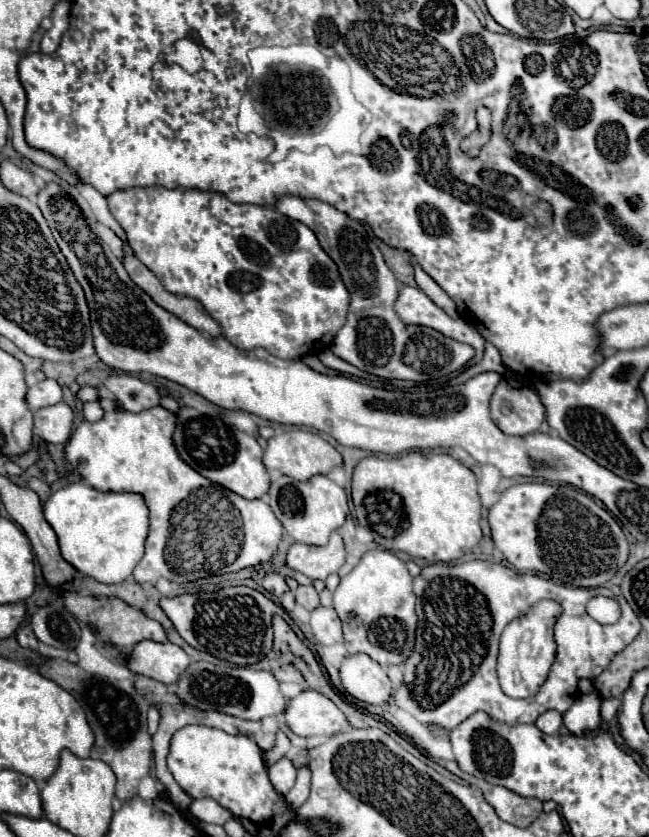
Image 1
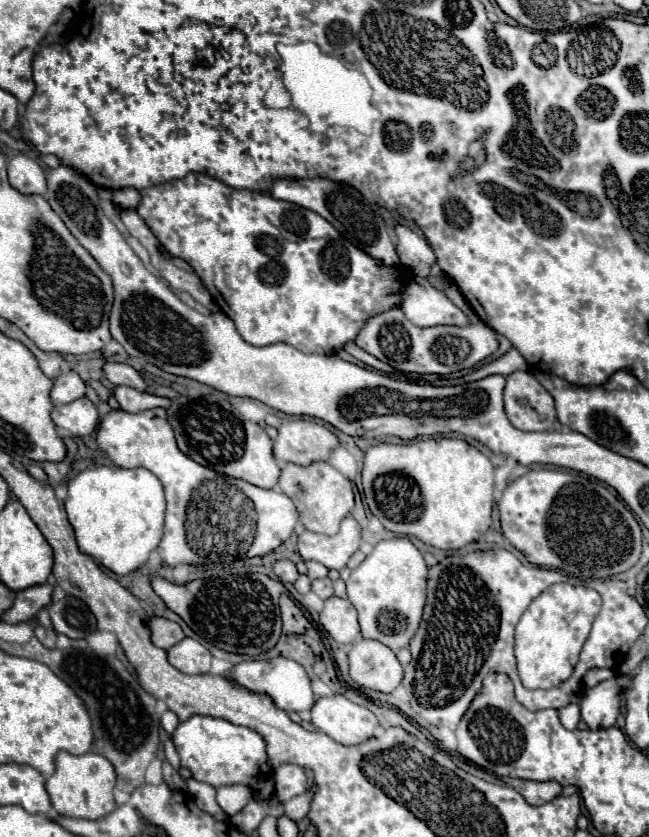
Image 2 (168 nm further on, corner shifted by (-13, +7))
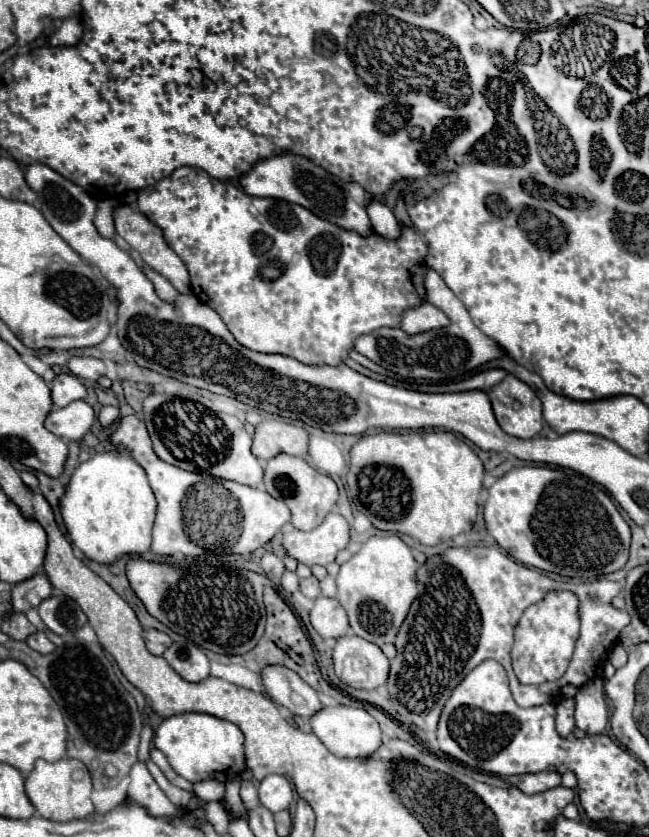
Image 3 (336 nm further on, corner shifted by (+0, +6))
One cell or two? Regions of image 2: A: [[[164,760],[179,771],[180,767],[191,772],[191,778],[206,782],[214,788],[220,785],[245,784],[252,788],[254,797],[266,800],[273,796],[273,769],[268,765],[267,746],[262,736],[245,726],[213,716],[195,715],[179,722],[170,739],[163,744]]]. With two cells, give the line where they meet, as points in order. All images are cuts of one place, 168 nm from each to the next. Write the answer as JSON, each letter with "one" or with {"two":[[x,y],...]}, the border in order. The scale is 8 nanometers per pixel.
{"A":{"two":[[170,738],[176,752],[181,766]]}}

